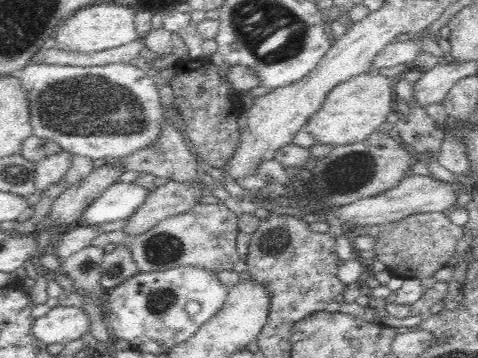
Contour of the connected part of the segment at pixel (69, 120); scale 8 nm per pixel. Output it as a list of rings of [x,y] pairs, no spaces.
[[[30,63],[19,79],[30,108],[33,135],[52,140],[77,157],[122,159],[150,146],[162,131],[165,110],[142,63],[91,67]]]

